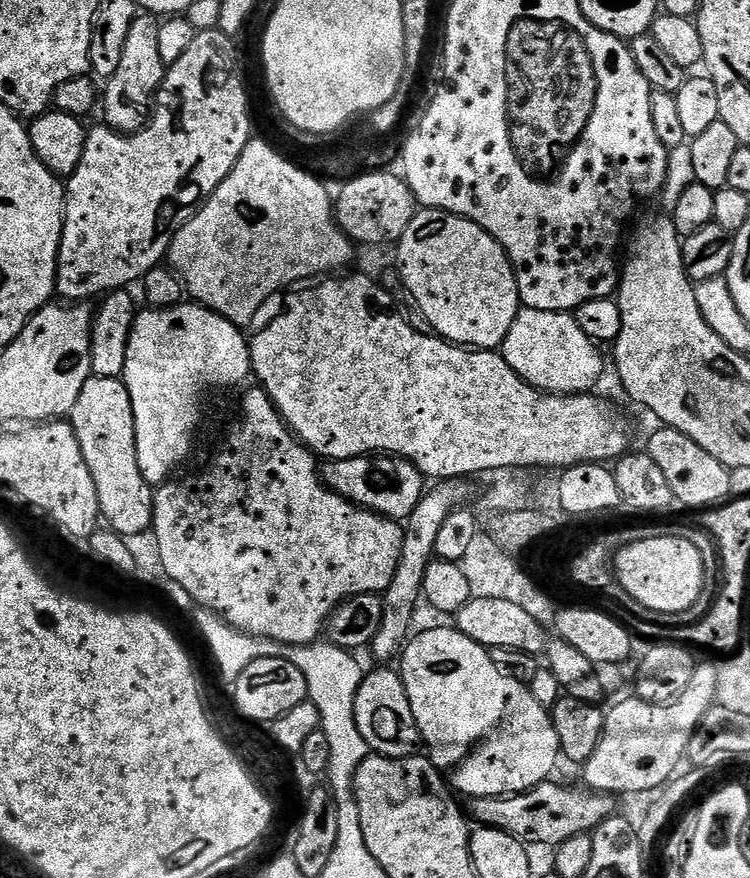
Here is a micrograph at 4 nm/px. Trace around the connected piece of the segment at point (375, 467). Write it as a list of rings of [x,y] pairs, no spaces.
[[[387,454],[327,461],[322,468],[322,479],[327,487],[352,504],[358,504],[369,512],[376,512],[379,516],[387,516],[389,520],[397,522],[407,521],[408,516],[414,514],[426,491],[425,476],[409,460]]]

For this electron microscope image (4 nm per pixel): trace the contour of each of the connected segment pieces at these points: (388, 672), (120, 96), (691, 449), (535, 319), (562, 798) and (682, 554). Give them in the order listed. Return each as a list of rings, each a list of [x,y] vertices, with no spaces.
[[[376,666],[373,672],[371,669],[365,675],[362,686],[358,686],[354,718],[358,722],[358,731],[362,733],[362,738],[366,738],[369,749],[375,755],[389,756],[395,760],[417,755],[422,744],[420,731],[414,710],[410,710],[410,698],[406,694],[404,680],[395,667]]]
[[[152,14],[137,15],[134,26],[130,26],[130,34],[126,37],[126,47],[122,50],[122,62],[118,62],[118,70],[107,77],[108,89],[102,92],[103,123],[115,132],[131,134],[139,132],[150,120],[150,105],[160,91],[160,83],[164,81],[166,66],[162,62],[162,53],[158,50],[158,30],[161,21]]]
[[[660,426],[660,429],[649,438],[646,451],[662,469],[666,483],[670,485],[673,501],[677,505],[685,504],[688,508],[696,508],[695,510],[707,510],[725,503],[733,495],[733,473],[725,464],[718,462],[714,454],[702,450],[702,446],[694,442],[694,438],[673,428]]]
[[[521,307],[520,313],[504,339],[504,361],[539,392],[553,396],[583,396],[591,393],[604,372],[604,360],[596,341],[586,338],[570,312],[551,312]]]
[[[545,782],[536,788],[531,788],[528,792],[520,792],[516,796],[474,796],[467,801],[466,812],[477,825],[494,830],[502,830],[510,834],[515,840],[522,841],[525,846],[532,844],[549,844],[555,846],[566,842],[568,838],[578,838],[578,834],[583,832],[592,834],[596,827],[602,822],[606,822],[611,816],[617,815],[617,797],[606,792],[594,792],[587,786],[580,788],[567,788],[564,784],[552,784]]]
[[[646,538],[621,548],[614,557],[615,583],[624,587],[630,599],[664,616],[688,612],[699,602],[704,592],[704,575],[702,554],[686,538]]]

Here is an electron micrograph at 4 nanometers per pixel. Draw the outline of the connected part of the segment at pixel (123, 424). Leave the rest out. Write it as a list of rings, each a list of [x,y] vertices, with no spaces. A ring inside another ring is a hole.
[[[91,376],[86,386],[82,386],[78,402],[74,402],[70,423],[78,438],[78,446],[82,446],[82,458],[86,458],[86,466],[90,466],[94,490],[98,490],[103,523],[125,538],[140,536],[144,531],[147,533],[152,526],[154,488],[142,478],[142,470],[138,470],[134,406],[123,379]]]

